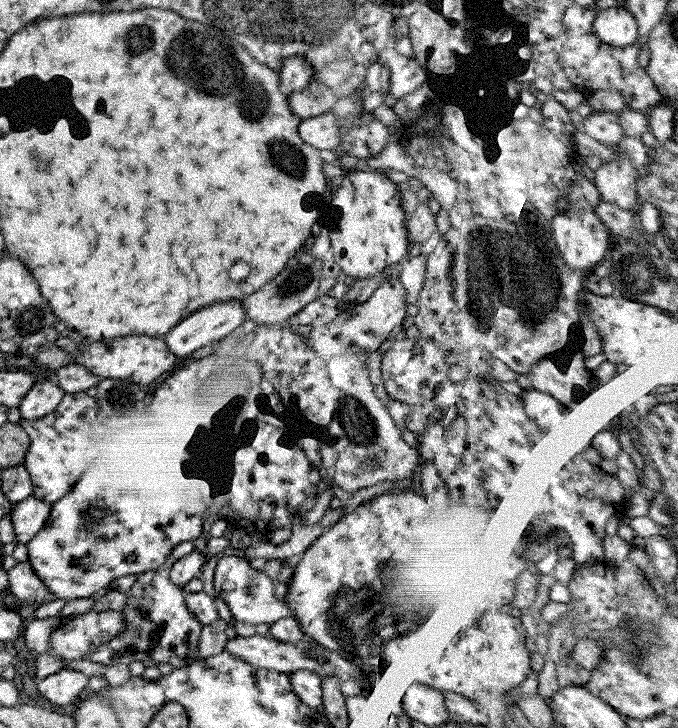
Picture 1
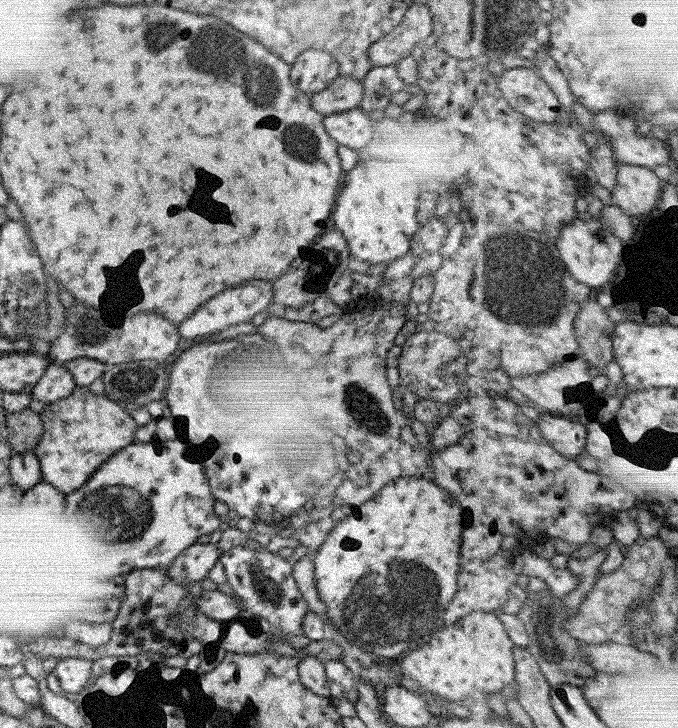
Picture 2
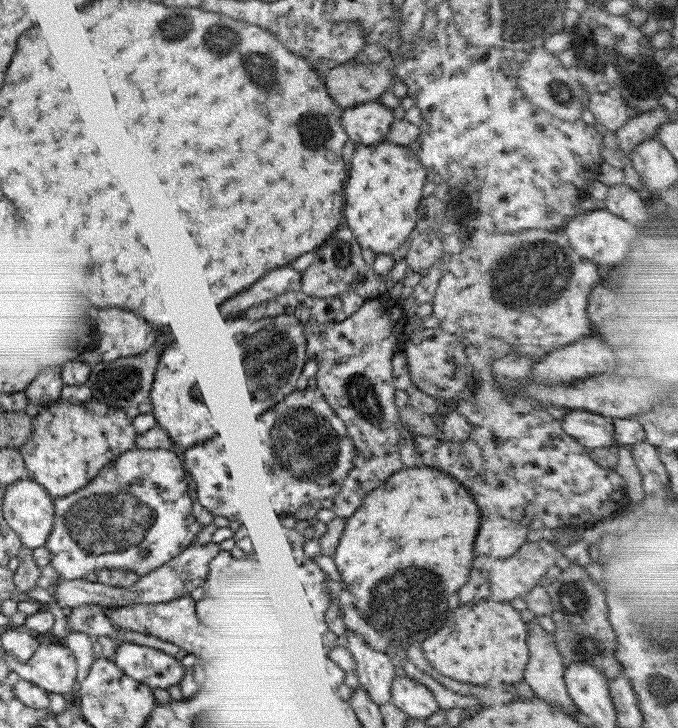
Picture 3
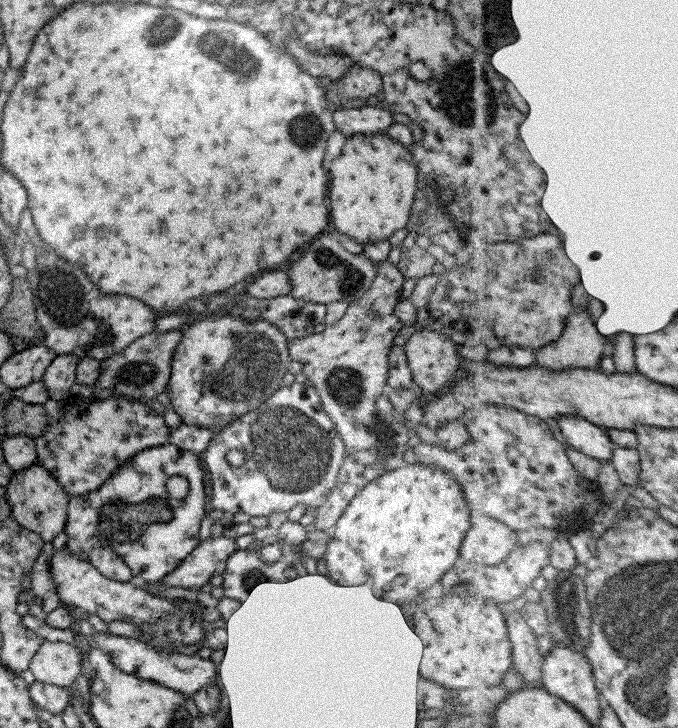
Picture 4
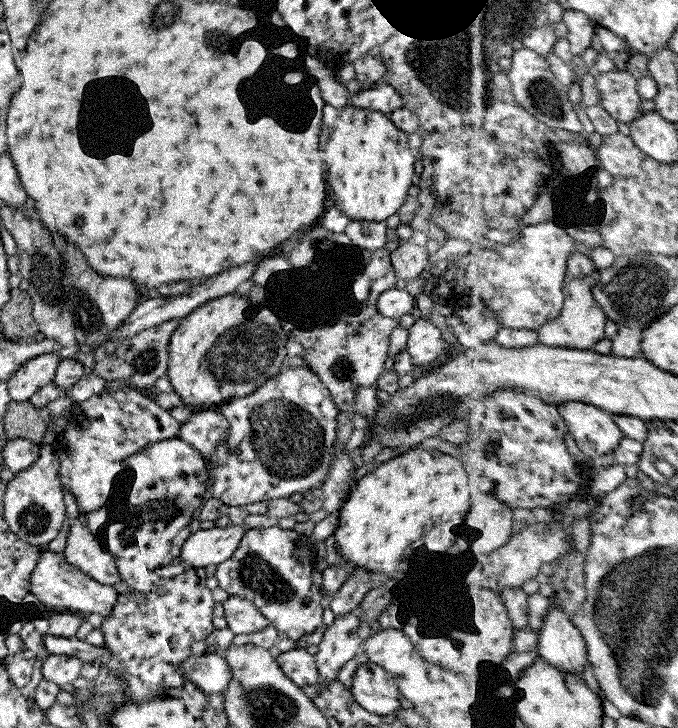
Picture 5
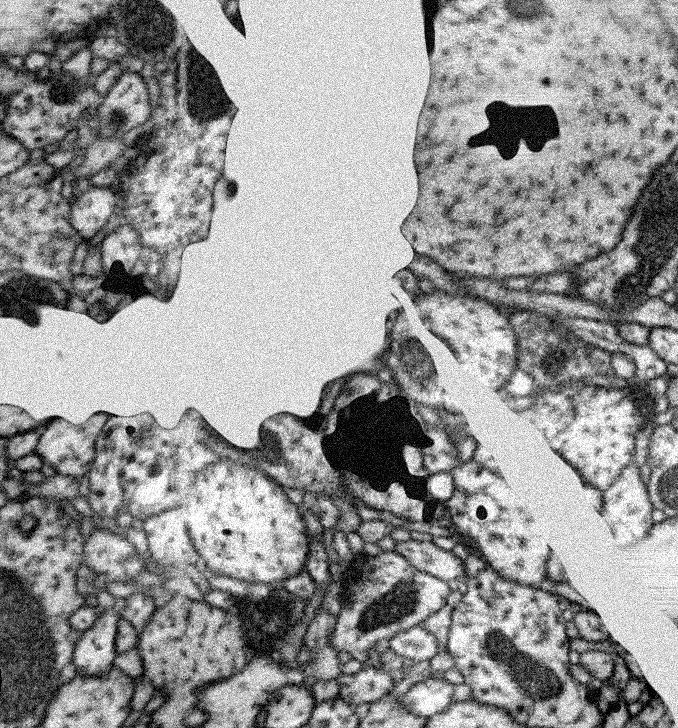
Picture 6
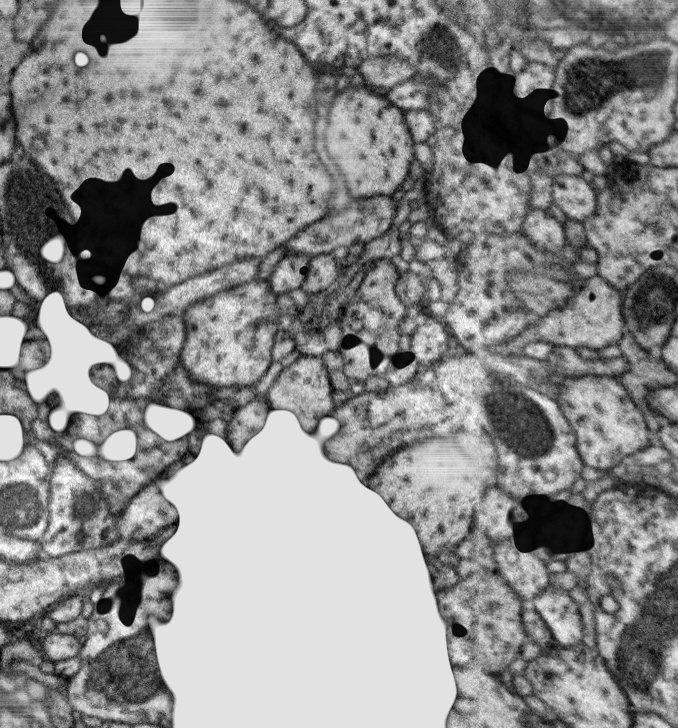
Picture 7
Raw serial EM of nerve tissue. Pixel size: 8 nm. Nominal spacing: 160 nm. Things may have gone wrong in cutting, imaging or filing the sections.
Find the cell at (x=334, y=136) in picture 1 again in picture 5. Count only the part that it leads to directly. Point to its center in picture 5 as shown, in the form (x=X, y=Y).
(x=384, y=99)

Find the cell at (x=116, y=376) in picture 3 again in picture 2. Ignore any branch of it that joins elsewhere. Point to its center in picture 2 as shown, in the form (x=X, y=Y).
(x=141, y=382)

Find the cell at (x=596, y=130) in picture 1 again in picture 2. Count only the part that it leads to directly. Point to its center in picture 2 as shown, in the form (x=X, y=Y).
(x=631, y=147)

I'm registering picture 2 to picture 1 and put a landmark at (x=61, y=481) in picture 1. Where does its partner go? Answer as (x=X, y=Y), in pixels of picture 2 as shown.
(x=73, y=473)

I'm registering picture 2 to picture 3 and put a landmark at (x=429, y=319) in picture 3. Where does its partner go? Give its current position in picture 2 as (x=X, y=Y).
(x=426, y=320)

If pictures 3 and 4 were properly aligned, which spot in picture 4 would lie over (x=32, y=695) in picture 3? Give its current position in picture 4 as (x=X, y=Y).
(x=38, y=693)

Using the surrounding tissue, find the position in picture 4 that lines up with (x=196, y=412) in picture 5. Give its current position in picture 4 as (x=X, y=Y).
(x=199, y=422)

